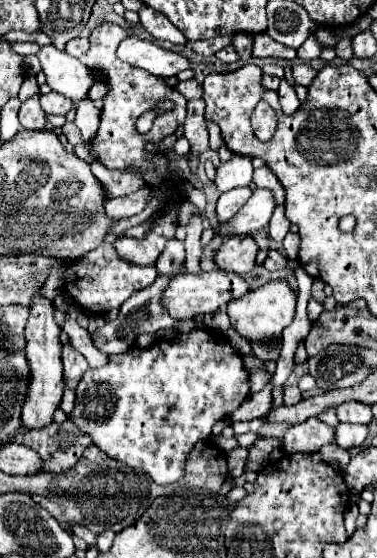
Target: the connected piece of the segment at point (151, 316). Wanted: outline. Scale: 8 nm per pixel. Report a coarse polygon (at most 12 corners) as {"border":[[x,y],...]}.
{"border":[[155,283],[123,303],[119,317],[91,337],[99,351],[121,355],[141,333],[179,327],[159,307]]}

